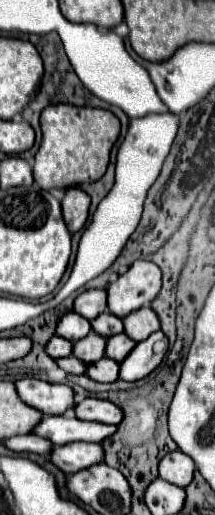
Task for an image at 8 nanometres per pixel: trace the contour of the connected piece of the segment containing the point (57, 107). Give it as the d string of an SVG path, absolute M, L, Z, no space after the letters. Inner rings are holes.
M53 104L41 112L43 140L35 154L33 176L43 188L69 188L99 180L109 164L109 154L119 138L119 120L103 108L77 108L71 104Z

